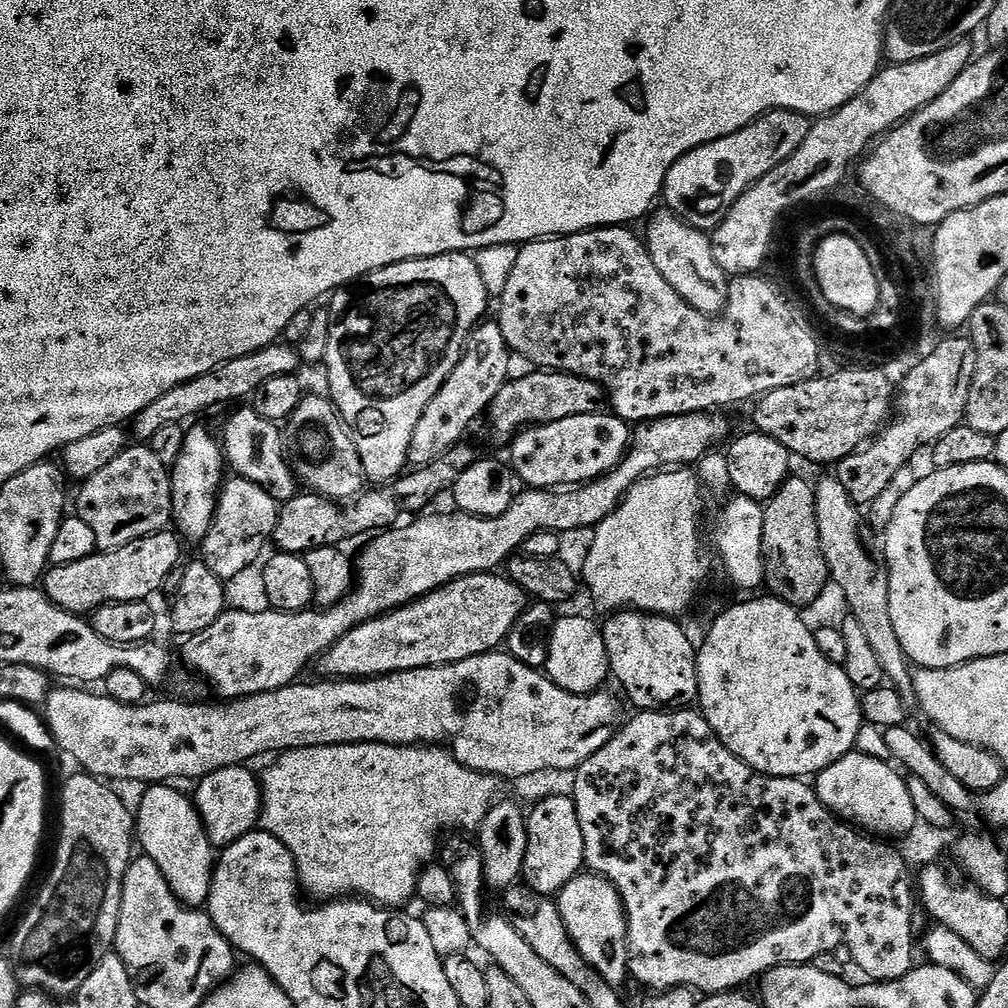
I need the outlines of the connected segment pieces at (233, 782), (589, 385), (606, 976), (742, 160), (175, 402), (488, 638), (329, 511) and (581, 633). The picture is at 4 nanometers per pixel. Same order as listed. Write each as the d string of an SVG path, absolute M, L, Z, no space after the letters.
M235 764L222 770L214 770L214 774L206 774L195 785L194 803L200 812L204 829L208 831L208 841L213 849L223 850L253 831L260 824L262 807L262 784L251 772L251 767Z
M532 370L529 376L509 379L502 390L498 390L498 398L488 407L486 421L498 439L508 442L533 426L562 422L575 416L599 416L608 407L607 390L590 378L569 372Z
M581 874L575 876L558 894L562 922L578 946L582 958L598 973L607 984L620 986L630 976L628 958L628 915L620 892L603 876Z
M774 110L759 116L750 126L726 138L718 138L718 142L690 150L678 158L666 174L662 200L668 203L665 204L667 211L700 232L715 232L732 204L738 202L750 186L766 178L770 170L782 166L782 162L786 162L802 142L806 142L806 134L810 134L812 125L813 121L800 112Z
M277 342L260 348L257 352L242 354L242 358L222 362L218 366L214 366L214 370L206 370L206 374L202 374L190 382L182 382L178 386L174 386L174 390L162 394L162 398L150 402L150 406L146 406L146 410L142 410L136 415L135 420L131 421L131 435L135 439L136 436L140 439L137 441L147 442L152 440L154 434L158 434L164 427L187 425L192 422L188 420L210 411L211 408L220 408L223 404L236 406L241 402L251 401L255 397L256 391L262 386L266 386L266 382L272 381L273 378L279 378L281 374L295 376L301 371L299 368L302 368L299 351L287 342Z
M478 572L470 576L461 576L460 579L453 580L451 584L444 585L444 587L439 588L436 592L432 592L429 596L422 596L418 600L413 600L410 604L405 604L402 608L396 608L393 612L389 612L383 616L376 616L373 620L367 620L364 624L359 624L357 628L350 630L341 640L334 642L334 646L330 646L330 650L326 650L321 654L318 661L318 669L320 668L321 677L351 680L353 678L389 676L395 672L418 670L419 668L437 668L443 664L462 662L466 658L474 658L475 656L481 656L487 652L497 651L497 649L507 641L510 630L514 626L514 622L518 622L518 618L523 614L525 607L526 597L524 592L514 581L508 579L507 575Z
M461 442L455 448L450 449L445 456L435 460L433 464L427 464L425 468L416 468L409 471L394 480L391 486L372 490L376 492L365 491L355 502L345 504L328 500L325 496L297 494L294 499L287 501L281 507L280 517L276 523L275 547L282 552L303 556L305 552L321 548L327 544L333 546L343 545L345 543L343 540L348 540L351 536L364 536L367 532L376 534L381 530L391 529L399 521L396 519L403 512L423 513L427 509L424 507L431 500L438 499L443 492L444 495L451 493L460 475L477 458L478 452L475 452L468 445L468 442Z
M561 615L552 631L546 675L562 690L579 696L588 696L592 692L601 691L605 687L604 679L609 679L610 676L606 642L601 625L587 620L584 616Z

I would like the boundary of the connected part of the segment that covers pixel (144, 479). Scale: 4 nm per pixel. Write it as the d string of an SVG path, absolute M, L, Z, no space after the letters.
M129 446L79 485L75 511L96 535L101 552L113 552L138 538L165 531L172 524L172 474L146 446Z

